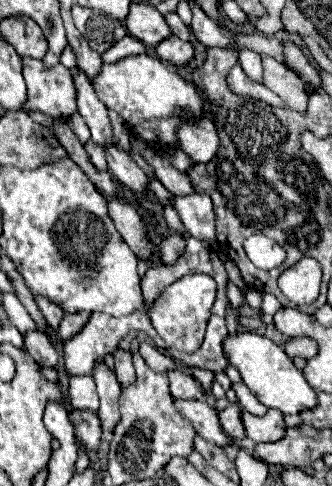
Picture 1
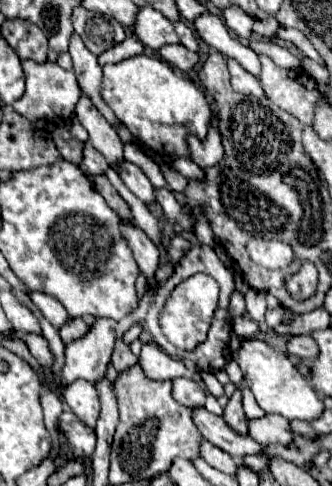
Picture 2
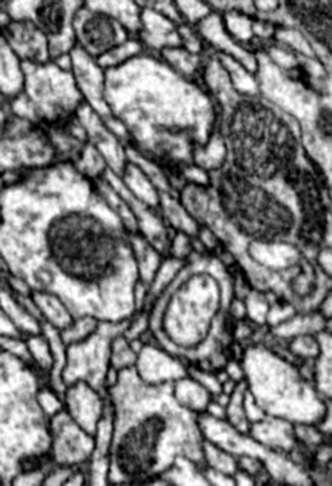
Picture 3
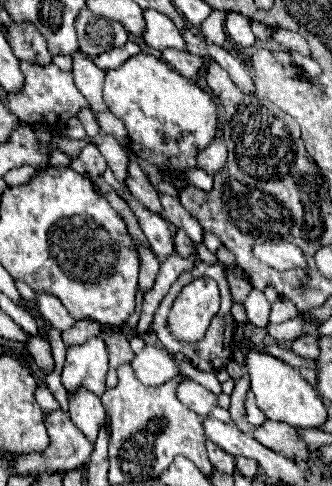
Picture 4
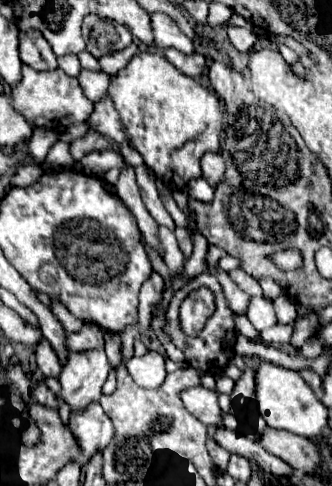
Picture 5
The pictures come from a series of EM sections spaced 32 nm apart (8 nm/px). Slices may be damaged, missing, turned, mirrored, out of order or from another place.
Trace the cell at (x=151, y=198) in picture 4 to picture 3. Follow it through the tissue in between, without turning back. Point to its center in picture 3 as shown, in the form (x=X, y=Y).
(x=135, y=179)

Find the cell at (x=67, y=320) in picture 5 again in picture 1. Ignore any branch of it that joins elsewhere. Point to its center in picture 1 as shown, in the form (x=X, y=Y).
(x=53, y=314)

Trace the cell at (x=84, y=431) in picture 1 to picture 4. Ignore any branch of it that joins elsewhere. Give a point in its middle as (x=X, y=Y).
(x=69, y=450)

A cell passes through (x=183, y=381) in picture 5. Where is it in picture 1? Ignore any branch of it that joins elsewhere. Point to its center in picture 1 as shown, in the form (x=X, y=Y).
(x=152, y=431)

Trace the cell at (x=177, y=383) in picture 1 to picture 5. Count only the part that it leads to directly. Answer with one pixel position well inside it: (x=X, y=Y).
(x=202, y=403)

